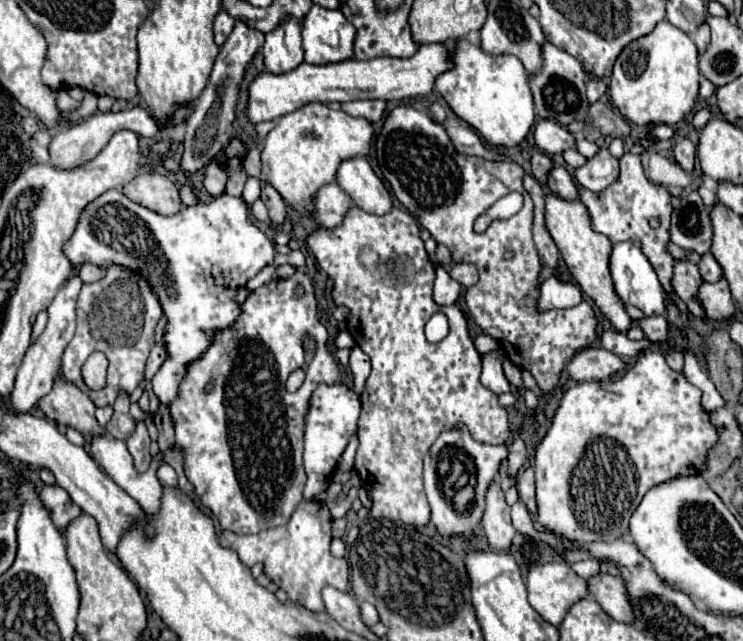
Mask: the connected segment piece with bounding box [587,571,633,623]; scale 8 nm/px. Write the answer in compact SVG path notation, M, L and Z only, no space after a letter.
M599 571L587 579L587 589L609 617L615 621L633 623L631 605L627 605L627 593L623 593L623 581L619 581L619 577Z

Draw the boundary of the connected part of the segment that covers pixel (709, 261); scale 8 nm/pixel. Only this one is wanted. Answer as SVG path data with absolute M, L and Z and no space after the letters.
M703 253L697 267L699 267L699 273L705 281L719 281L723 277L721 267L719 267L719 263L715 261L715 257L711 253Z

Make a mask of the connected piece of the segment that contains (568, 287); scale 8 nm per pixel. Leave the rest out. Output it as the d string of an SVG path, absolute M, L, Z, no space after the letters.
M555 277L547 279L541 285L541 295L539 295L539 305L547 309L567 309L575 307L581 303L581 291L575 283L563 283Z

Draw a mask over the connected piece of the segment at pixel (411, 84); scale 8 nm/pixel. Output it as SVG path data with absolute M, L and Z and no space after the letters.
M441 43L421 45L411 59L395 57L375 57L367 61L345 59L339 63L311 65L301 63L287 73L269 73L261 71L249 85L249 99L245 115L249 123L273 121L285 113L291 113L311 101L355 101L355 99L383 99L383 101L401 101L417 95L427 95L433 89L435 77L447 69L447 49Z

